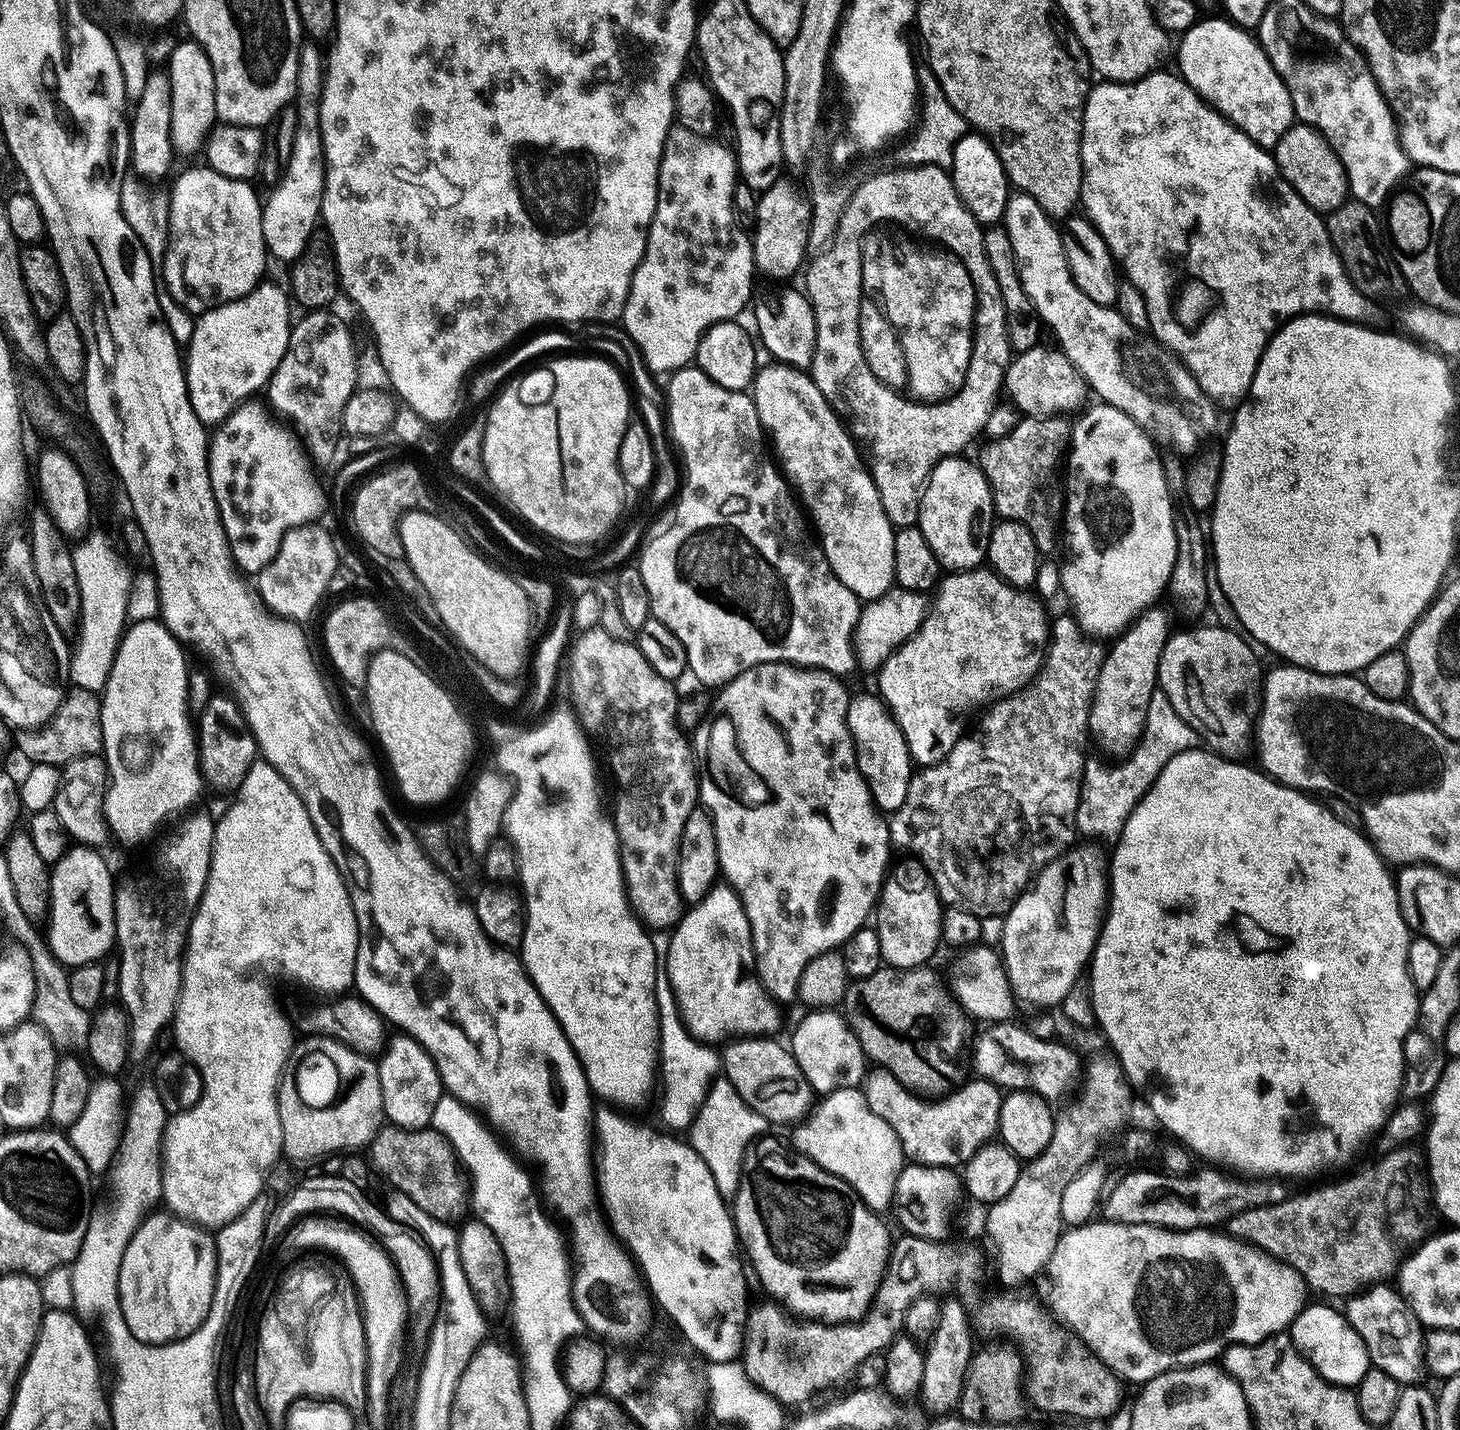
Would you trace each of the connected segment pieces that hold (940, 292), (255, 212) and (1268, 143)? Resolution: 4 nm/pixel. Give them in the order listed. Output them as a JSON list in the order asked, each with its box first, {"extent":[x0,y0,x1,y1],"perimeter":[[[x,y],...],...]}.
[{"extent":[860,218,976,402],"perimeter":[[[875,218],[868,224],[868,242],[860,253],[862,258],[862,298],[860,299],[860,341],[866,362],[875,376],[887,384],[889,388],[899,392],[917,402],[939,402],[953,396],[961,386],[970,366],[970,354],[972,353],[972,333],[976,327],[976,291],[970,282],[970,274],[962,264],[948,260],[946,266],[946,254],[940,254],[940,248],[934,248],[930,244],[930,236],[924,230],[924,220],[908,220],[908,224],[896,220],[896,218]]]},{"extent":[162,166,270,314],"perimeter":[[[201,166],[201,168],[188,168],[176,180],[176,185],[172,188],[172,197],[168,200],[168,220],[166,216],[166,231],[168,234],[168,248],[164,252],[164,262],[162,265],[162,284],[170,295],[176,299],[184,309],[193,314],[201,314],[210,311],[212,308],[220,307],[224,303],[234,303],[236,300],[254,291],[257,284],[263,281],[266,276],[266,269],[260,265],[260,260],[270,260],[267,246],[263,240],[263,207],[262,200],[256,197],[253,185],[247,180],[235,180],[229,176],[223,176],[214,171],[213,168]]]},{"extent":[1179,18,1293,149],"perimeter":[[[1200,18],[1179,40],[1179,75],[1234,127],[1241,128],[1257,148],[1275,149],[1282,134],[1293,127],[1292,99],[1259,39],[1227,18]]]}]

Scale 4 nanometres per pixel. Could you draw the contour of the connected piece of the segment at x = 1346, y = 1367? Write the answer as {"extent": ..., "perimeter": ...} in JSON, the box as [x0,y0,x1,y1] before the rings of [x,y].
{"extent":[1290,1303,1370,1386],"perimeter":[[[1309,1303],[1290,1325],[1292,1343],[1301,1356],[1318,1370],[1323,1380],[1341,1386],[1356,1386],[1370,1369],[1367,1347],[1363,1338],[1348,1325],[1345,1317],[1324,1304]]]}

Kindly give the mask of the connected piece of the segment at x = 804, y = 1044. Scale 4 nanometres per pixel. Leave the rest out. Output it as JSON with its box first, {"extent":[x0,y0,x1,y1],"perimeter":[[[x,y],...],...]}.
{"extent":[790,1010,866,1094],"perimeter":[[[812,1010],[792,1032],[790,1051],[813,1093],[827,1094],[840,1088],[855,1088],[866,1075],[866,1057],[858,1038],[843,1015],[836,1010]]]}

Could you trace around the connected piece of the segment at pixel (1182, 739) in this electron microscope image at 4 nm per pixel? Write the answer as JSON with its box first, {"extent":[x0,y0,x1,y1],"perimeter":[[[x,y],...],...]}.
{"extent":[1076,691,1197,841],"perimeter":[[[1162,691],[1153,692],[1146,710],[1143,731],[1121,764],[1107,768],[1100,760],[1085,759],[1084,781],[1080,783],[1080,801],[1076,807],[1077,833],[1081,837],[1093,836],[1096,840],[1115,841],[1122,834],[1138,802],[1148,793],[1158,774],[1162,774],[1166,762],[1178,754],[1195,749],[1197,744],[1196,732],[1177,714],[1174,706],[1170,706],[1170,698],[1166,698]]]}

